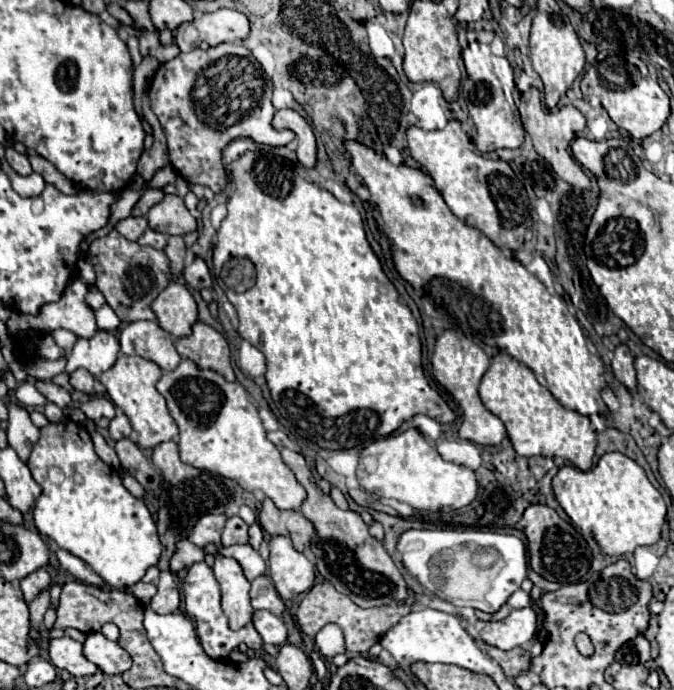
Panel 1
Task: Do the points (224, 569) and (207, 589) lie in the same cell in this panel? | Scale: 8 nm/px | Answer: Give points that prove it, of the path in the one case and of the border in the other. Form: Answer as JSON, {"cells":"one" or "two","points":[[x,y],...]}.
{"cells":"two","points":[[212,567],[215,579],[220,587],[220,604],[223,613],[227,616],[230,628],[232,630],[239,630],[252,624]]}

